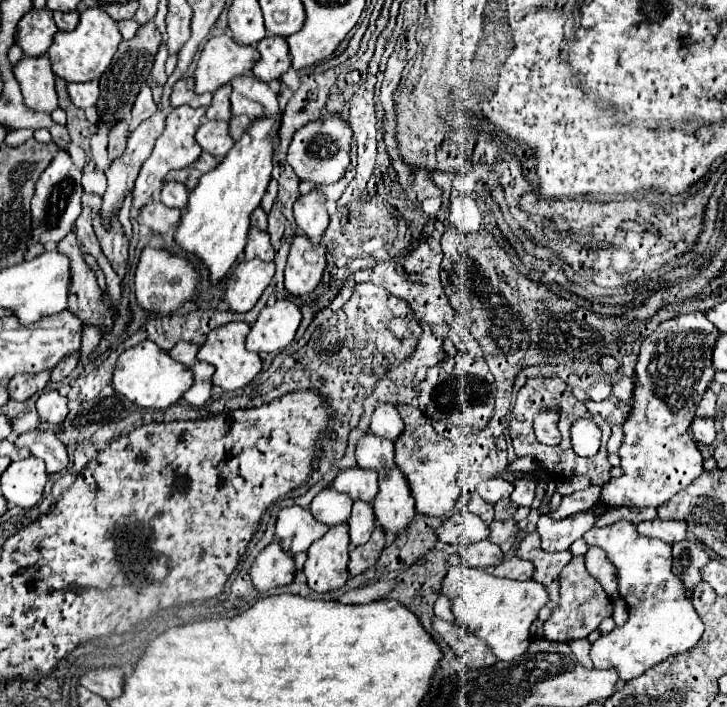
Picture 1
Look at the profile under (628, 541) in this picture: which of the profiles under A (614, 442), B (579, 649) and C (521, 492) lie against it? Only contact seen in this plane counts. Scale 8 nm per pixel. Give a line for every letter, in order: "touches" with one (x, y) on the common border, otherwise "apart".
A: apart
B: touches (590, 656)
C: apart

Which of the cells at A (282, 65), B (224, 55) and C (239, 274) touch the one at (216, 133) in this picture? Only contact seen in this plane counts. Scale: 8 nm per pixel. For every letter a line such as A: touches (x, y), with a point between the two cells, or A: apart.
A: apart
B: apart
C: apart

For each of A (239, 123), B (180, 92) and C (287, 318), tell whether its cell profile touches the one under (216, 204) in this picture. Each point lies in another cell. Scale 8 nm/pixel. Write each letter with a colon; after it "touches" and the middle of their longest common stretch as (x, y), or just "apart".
A: touches (245, 130)
B: apart
C: apart

